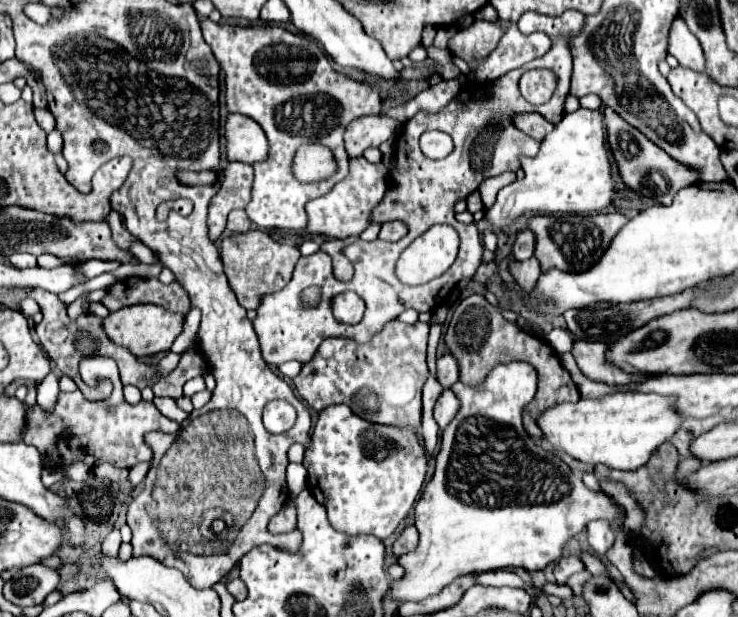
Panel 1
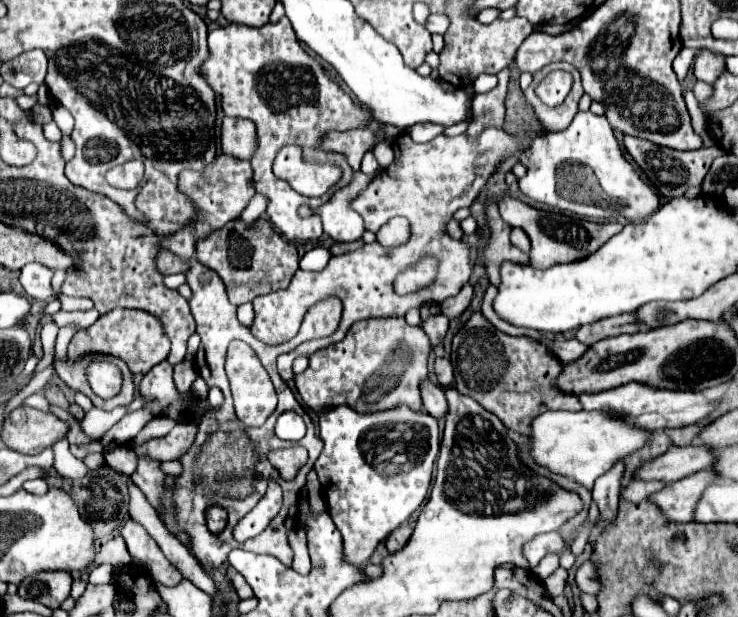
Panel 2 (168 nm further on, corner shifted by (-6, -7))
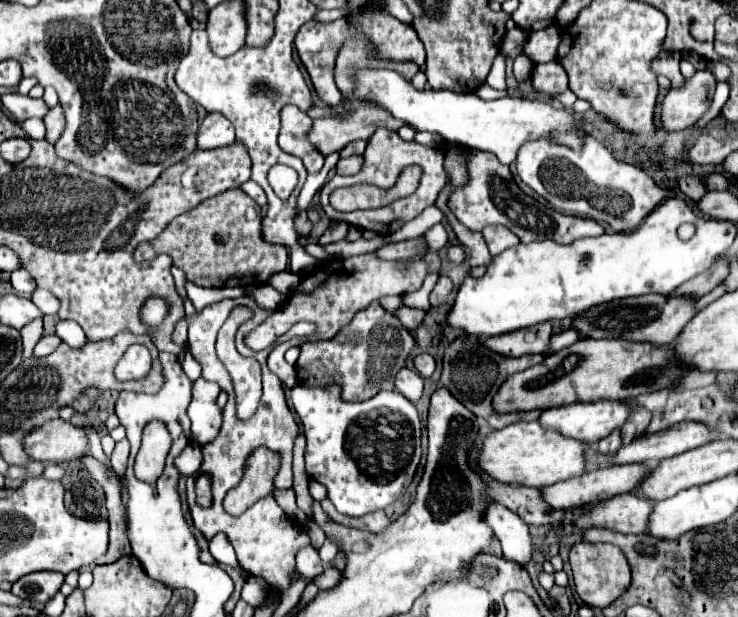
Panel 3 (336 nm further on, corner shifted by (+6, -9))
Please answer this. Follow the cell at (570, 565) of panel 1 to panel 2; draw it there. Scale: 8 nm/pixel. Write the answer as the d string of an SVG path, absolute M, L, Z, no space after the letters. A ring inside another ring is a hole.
M590 559L584 561L582 567L578 569L578 573L576 573L576 583L578 583L578 587L580 587L584 593L598 595L598 591L600 591L598 569L596 569L596 565L594 565Z

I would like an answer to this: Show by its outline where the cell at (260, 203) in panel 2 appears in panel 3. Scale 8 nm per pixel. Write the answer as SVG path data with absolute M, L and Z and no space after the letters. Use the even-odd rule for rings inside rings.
M246 181L240 189L242 189L246 195L250 195L250 197L260 205L260 207L264 207L264 205L266 205L266 195L262 193L262 189L260 189L254 181Z

